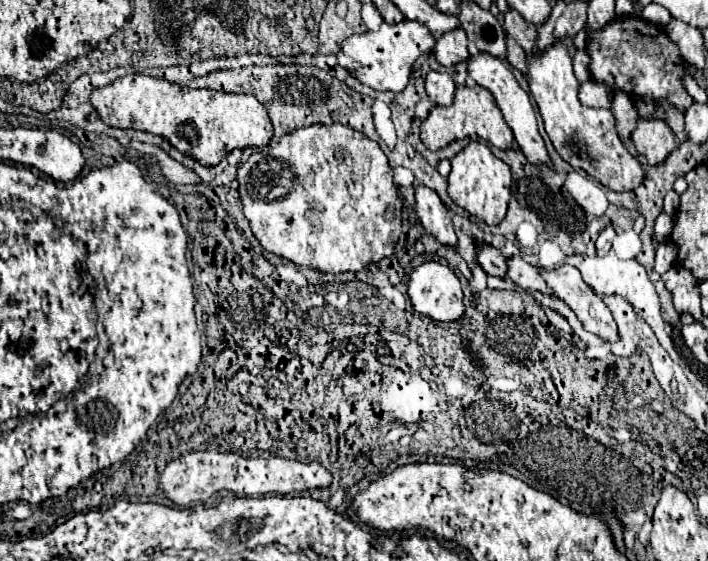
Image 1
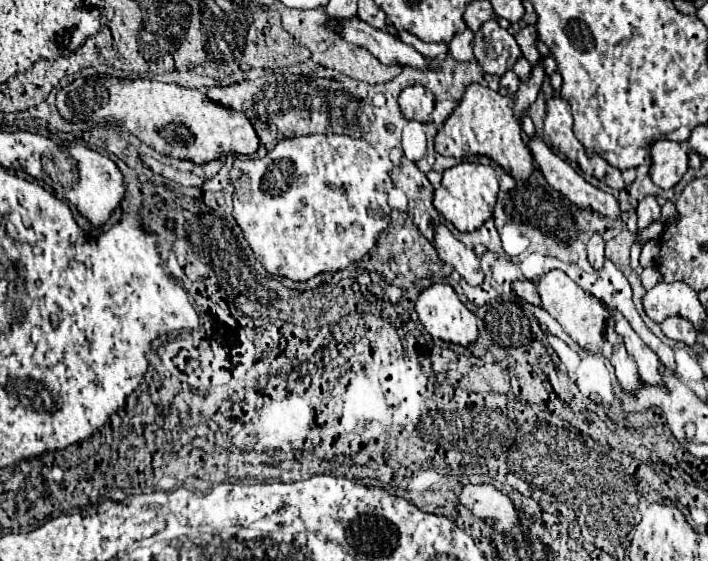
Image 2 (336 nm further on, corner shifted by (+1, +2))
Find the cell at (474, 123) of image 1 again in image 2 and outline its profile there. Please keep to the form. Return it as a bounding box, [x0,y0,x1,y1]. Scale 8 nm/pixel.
[435,62,545,182]

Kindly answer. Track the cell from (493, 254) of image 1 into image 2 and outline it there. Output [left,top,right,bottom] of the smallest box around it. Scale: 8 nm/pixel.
[513,280,541,306]

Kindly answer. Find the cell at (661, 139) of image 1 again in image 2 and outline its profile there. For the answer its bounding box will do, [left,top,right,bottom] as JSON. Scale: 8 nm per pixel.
[651,140,689,188]

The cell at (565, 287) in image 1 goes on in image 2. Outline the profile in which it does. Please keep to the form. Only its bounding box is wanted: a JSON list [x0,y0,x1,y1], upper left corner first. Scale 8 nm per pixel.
[615,318,665,388]

